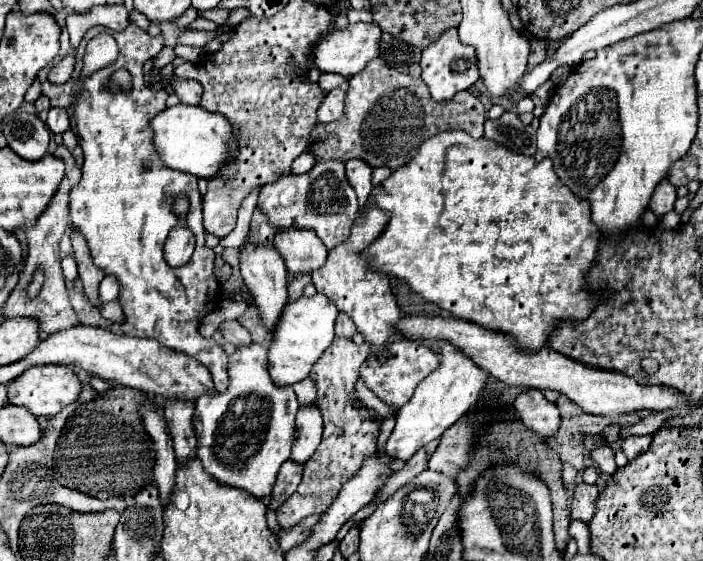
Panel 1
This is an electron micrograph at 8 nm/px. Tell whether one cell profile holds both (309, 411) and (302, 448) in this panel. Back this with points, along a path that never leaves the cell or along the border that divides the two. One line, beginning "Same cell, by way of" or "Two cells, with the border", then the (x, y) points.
Same cell, by way of (309, 442)

